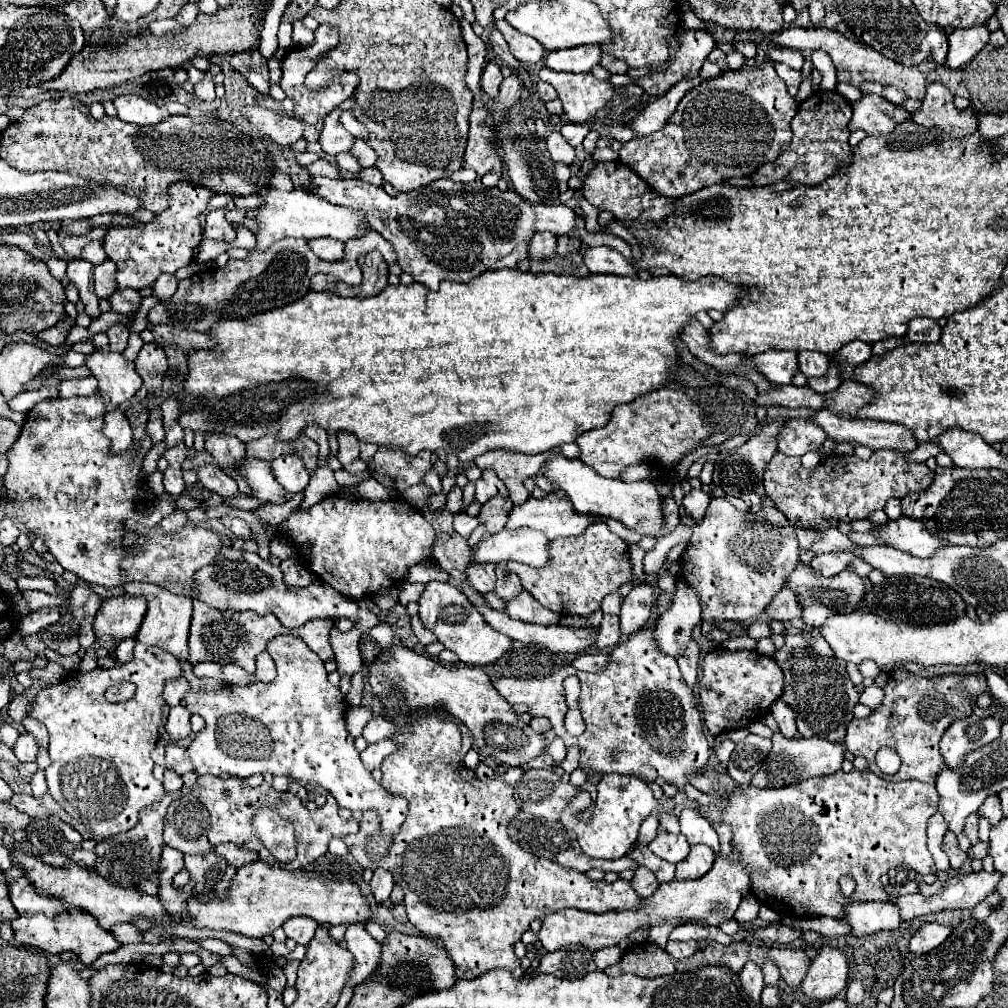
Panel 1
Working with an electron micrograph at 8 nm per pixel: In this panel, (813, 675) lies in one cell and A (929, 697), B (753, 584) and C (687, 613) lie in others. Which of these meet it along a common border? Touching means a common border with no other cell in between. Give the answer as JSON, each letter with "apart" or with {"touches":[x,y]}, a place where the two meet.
{"A":{"touches":[846,730]},"B":"apart","C":"apart"}

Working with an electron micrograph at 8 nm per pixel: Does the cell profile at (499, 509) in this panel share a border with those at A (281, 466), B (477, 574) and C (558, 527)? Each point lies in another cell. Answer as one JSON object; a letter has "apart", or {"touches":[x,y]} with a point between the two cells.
{"A":"apart","B":"apart","C":{"touches":[507,515]}}

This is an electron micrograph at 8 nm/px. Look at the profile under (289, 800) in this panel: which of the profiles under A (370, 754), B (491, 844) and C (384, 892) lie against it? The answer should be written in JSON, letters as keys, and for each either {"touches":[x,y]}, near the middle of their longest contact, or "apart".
{"A":"apart","B":{"touches":[353,833]},"C":"apart"}

